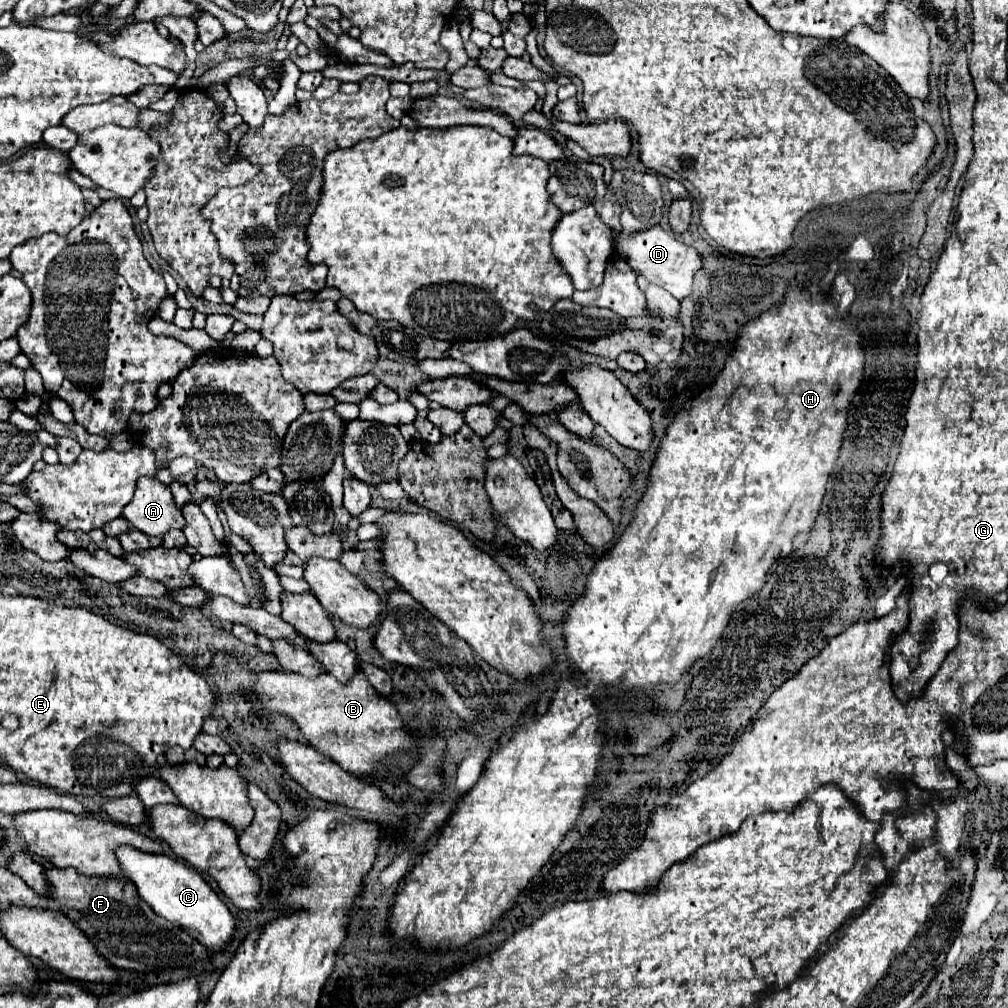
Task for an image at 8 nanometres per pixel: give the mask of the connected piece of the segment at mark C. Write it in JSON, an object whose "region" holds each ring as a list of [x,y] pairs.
{"region":[[[119,845],[115,849],[115,857],[119,861],[121,873],[135,885],[139,897],[149,907],[153,907],[159,917],[185,929],[193,939],[197,939],[211,951],[221,951],[225,947],[235,931],[235,921],[227,905],[193,867],[167,855],[139,851],[131,845]]]}

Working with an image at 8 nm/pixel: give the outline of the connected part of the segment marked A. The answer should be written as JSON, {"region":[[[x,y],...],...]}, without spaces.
{"region":[[[139,477],[137,481],[137,489],[133,499],[123,507],[123,517],[139,531],[155,537],[155,535],[163,535],[171,529],[183,529],[183,515],[179,511],[179,507],[173,501],[173,495],[169,491],[167,485],[163,485],[159,479],[153,477]]]}

